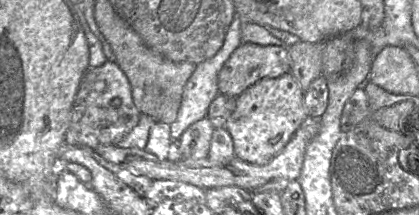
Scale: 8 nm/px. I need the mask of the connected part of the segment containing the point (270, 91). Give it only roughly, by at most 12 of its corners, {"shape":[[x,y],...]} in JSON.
{"shape":[[291,72],[236,97],[235,156],[265,165],[305,118]]}

